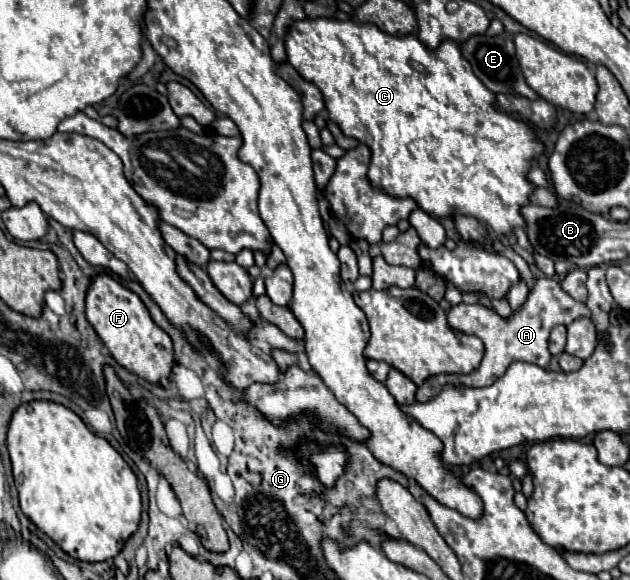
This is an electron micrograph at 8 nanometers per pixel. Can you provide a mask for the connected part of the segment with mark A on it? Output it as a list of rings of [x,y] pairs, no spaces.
[[[540,275],[538,279],[534,279],[534,287],[528,293],[528,299],[524,301],[524,305],[516,311],[512,311],[512,315],[508,319],[500,317],[496,313],[496,309],[474,303],[474,305],[454,305],[448,311],[448,323],[454,329],[460,329],[464,333],[472,333],[476,337],[480,337],[484,341],[486,353],[484,359],[480,363],[480,367],[476,371],[472,371],[470,375],[436,375],[432,379],[428,379],[422,387],[418,387],[416,393],[416,401],[424,403],[424,401],[432,401],[434,397],[440,395],[440,391],[450,385],[456,389],[480,389],[480,387],[488,387],[492,385],[496,379],[500,379],[508,365],[512,365],[514,361],[524,361],[524,363],[534,363],[540,367],[548,367],[552,355],[548,351],[548,335],[550,329],[554,325],[566,325],[572,323],[580,317],[592,317],[590,309],[586,303],[574,301],[572,297],[568,297],[568,293],[564,293],[564,289],[560,287],[560,281],[552,279],[552,277],[544,277]]]

